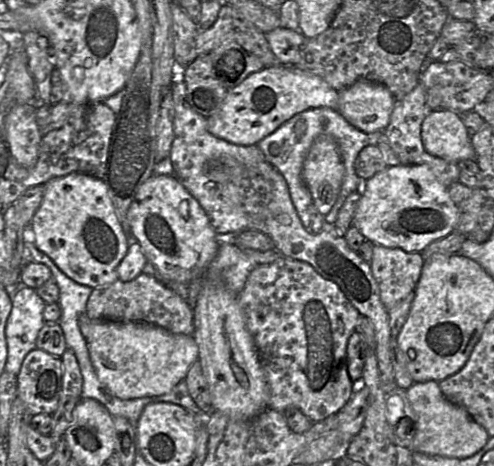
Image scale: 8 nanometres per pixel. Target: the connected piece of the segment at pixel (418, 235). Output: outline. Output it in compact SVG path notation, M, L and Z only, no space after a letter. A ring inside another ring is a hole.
M398 164L387 166L364 181L364 191L352 219L355 226L374 244L398 247L406 252L422 252L431 242L455 231L459 212L452 201L448 187L441 183L427 165Z

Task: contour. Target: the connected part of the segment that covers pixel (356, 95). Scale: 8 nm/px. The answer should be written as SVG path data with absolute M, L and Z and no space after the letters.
M359 79L338 91L338 112L365 133L382 132L390 122L395 97L383 84Z

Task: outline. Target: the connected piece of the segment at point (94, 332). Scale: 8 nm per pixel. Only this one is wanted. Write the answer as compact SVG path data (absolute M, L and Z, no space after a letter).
M92 321L88 351L99 380L122 400L169 393L198 360L198 346L192 335L174 334L143 322Z

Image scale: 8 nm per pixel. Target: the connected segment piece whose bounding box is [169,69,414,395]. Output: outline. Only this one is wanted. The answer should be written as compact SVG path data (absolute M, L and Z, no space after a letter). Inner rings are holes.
M179 69L171 85L175 115L169 157L173 175L199 202L221 237L258 230L272 239L281 255L307 262L323 278L336 283L360 315L366 316L374 327L374 351L386 395L395 388L407 390L414 382L396 338L391 337L389 312L381 301L370 264L349 247L336 227L318 233L309 232L297 215L283 175L266 160L257 144L236 145L212 135L207 130L207 118L195 112L189 104L182 76L184 69Z

